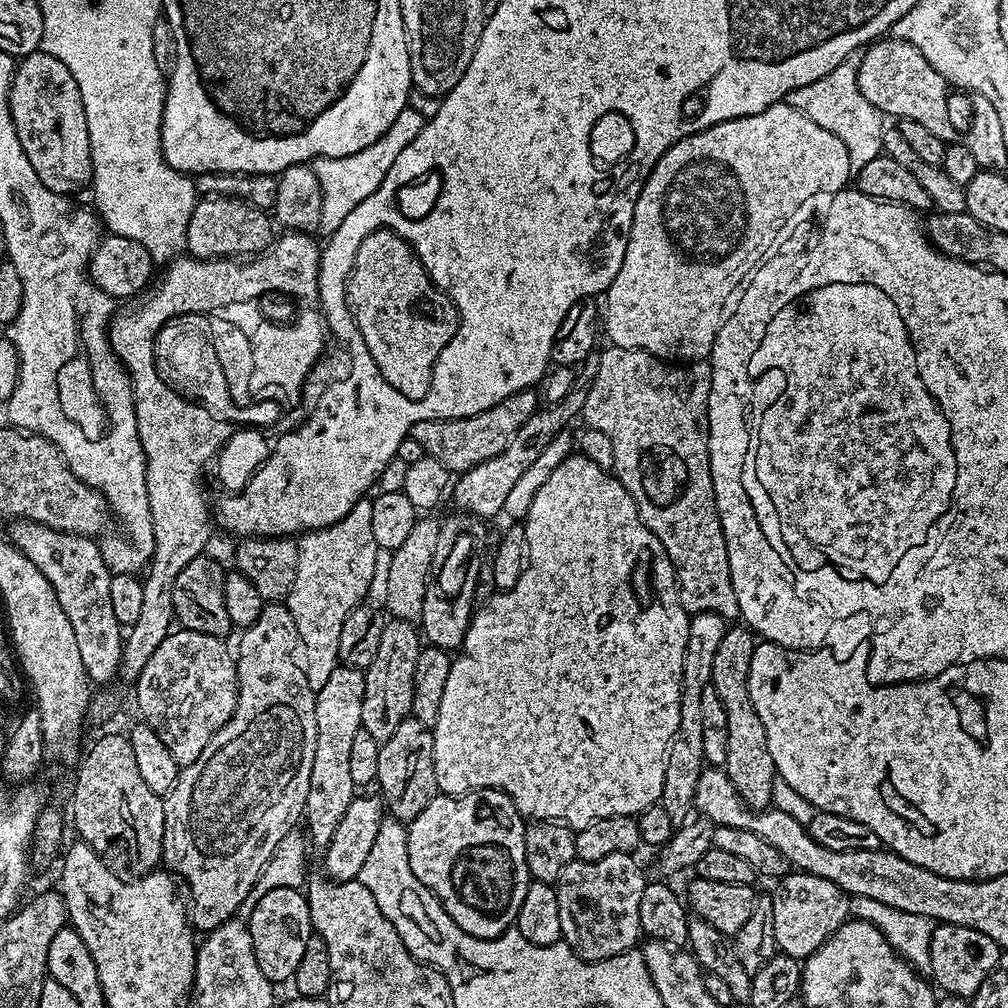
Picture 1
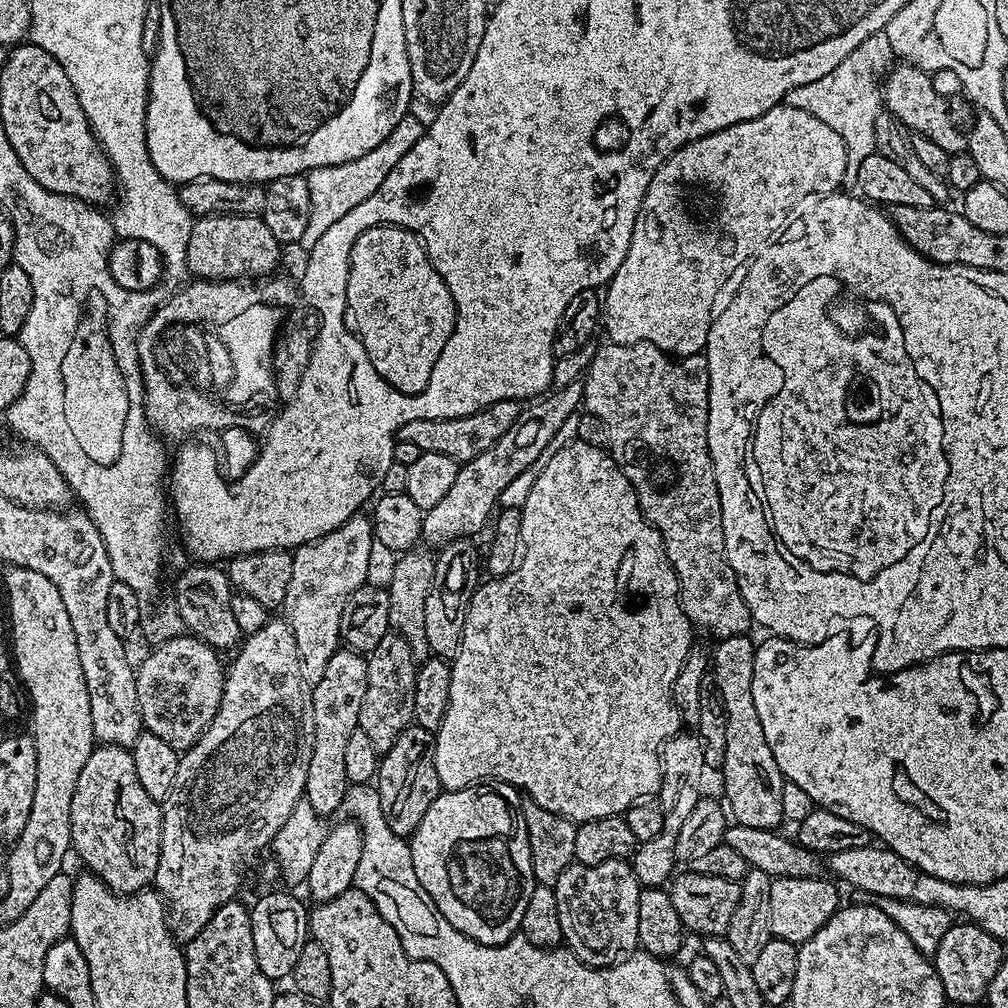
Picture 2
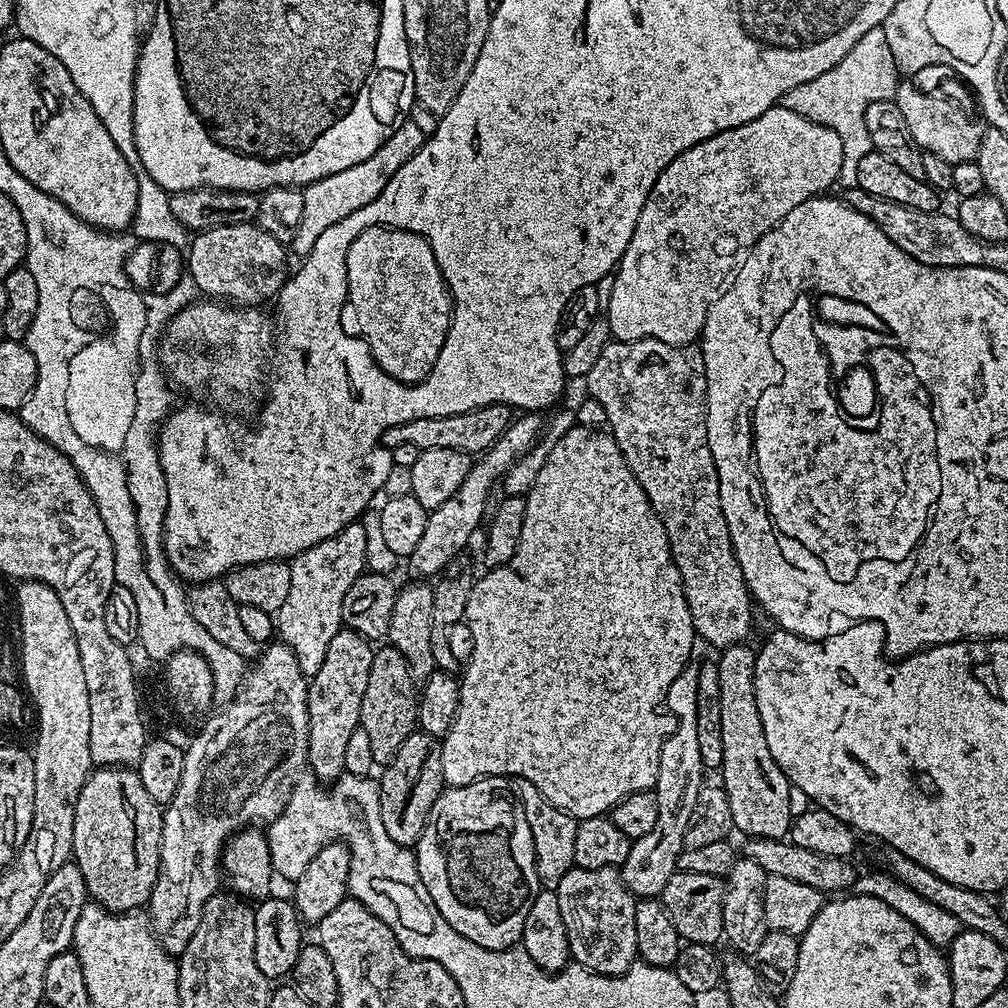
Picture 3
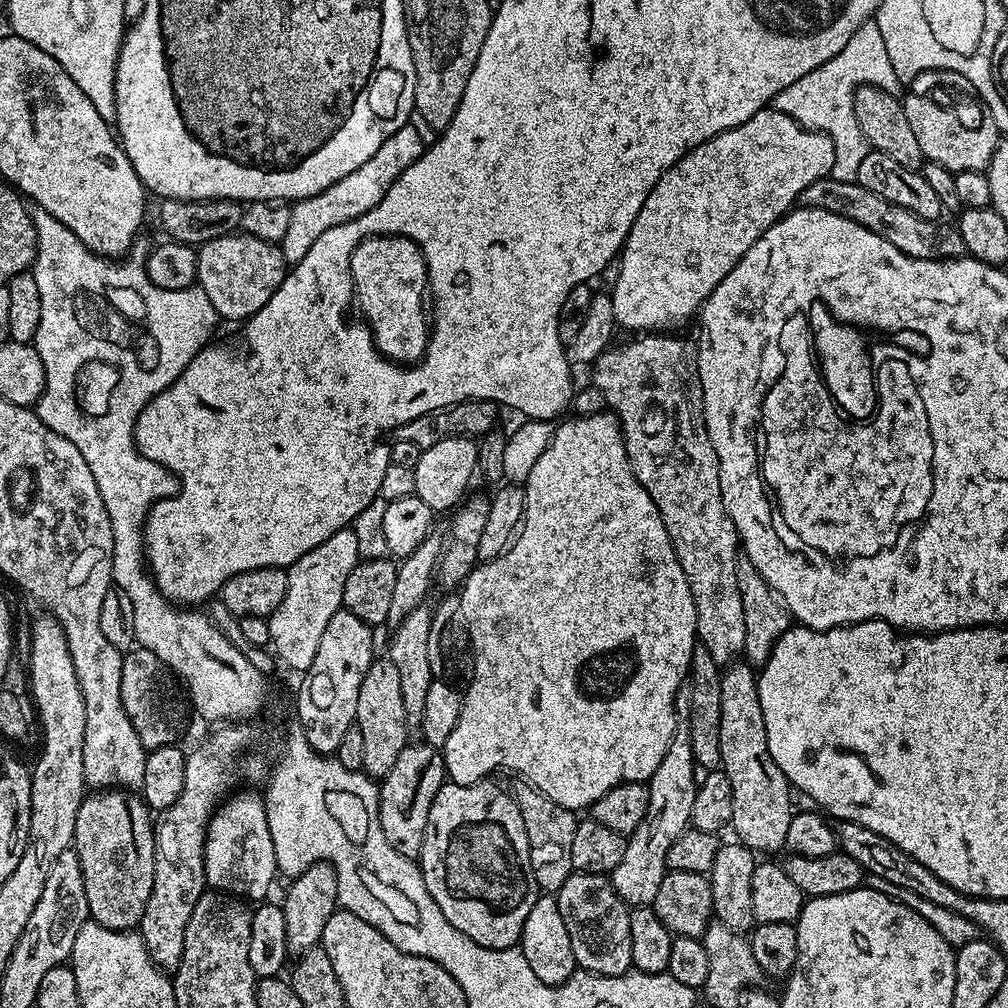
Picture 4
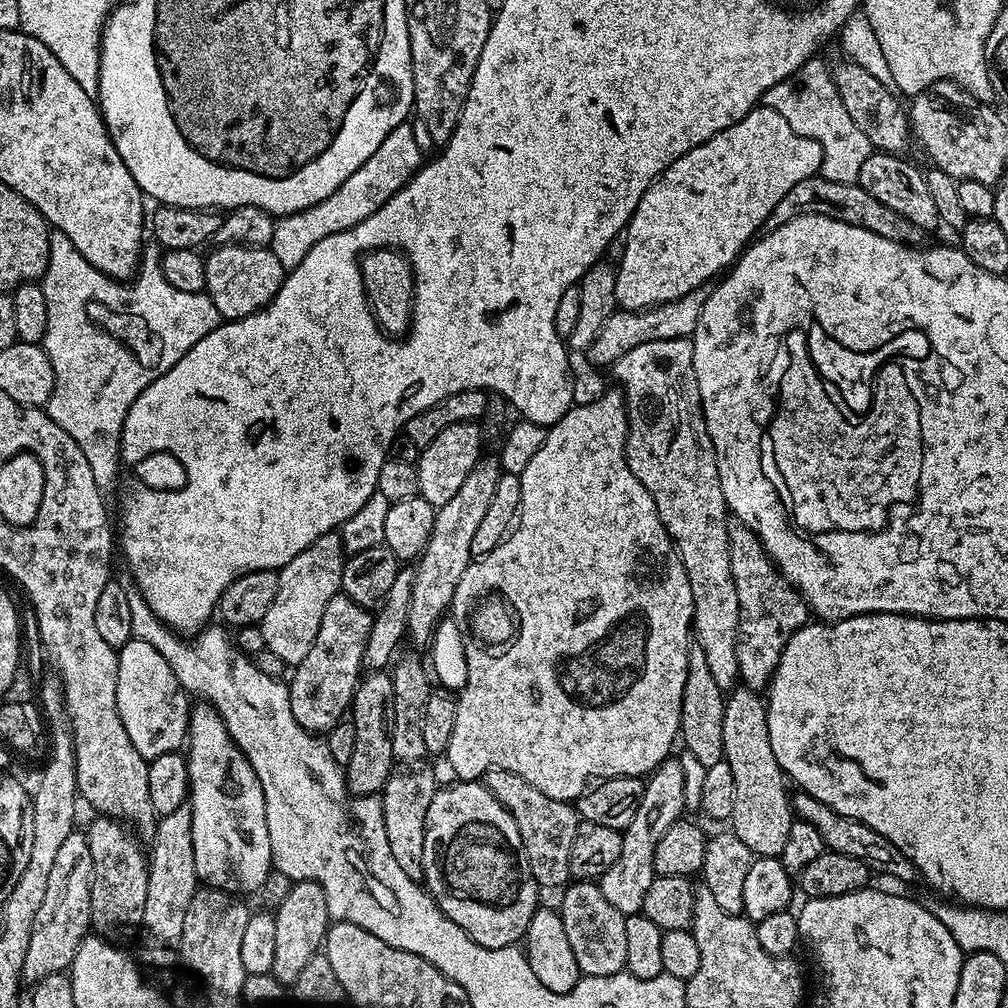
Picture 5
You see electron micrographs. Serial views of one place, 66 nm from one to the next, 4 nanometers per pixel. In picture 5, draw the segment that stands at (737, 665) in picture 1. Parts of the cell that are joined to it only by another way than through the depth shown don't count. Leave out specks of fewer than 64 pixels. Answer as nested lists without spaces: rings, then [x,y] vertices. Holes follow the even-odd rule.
[[[736,686],[727,693],[722,714],[722,742],[723,760],[729,764],[734,774],[731,831],[739,840],[746,842],[746,846],[750,846],[753,857],[778,858],[782,854],[782,846],[786,846],[786,838],[790,838],[794,813],[790,803],[790,791],[788,792],[789,785],[770,746],[768,710],[763,695],[743,686]]]

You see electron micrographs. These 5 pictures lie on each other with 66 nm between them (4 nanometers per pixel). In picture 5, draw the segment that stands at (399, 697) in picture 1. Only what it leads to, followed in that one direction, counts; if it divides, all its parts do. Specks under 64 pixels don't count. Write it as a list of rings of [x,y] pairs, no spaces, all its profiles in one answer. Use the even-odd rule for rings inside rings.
[[[372,670],[361,679],[352,695],[350,719],[354,726],[354,758],[346,766],[349,789],[357,796],[383,793],[384,783],[394,771],[396,755],[392,749],[392,703],[394,682],[384,670]],[[393,764],[393,765],[392,765]]]

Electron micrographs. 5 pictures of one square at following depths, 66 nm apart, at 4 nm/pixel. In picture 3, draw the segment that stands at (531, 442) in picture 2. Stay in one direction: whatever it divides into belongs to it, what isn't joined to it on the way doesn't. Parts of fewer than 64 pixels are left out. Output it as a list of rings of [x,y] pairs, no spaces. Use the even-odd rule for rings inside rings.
[[[526,412],[513,419],[511,426],[500,436],[494,446],[488,448],[474,463],[458,490],[454,490],[453,496],[446,498],[442,506],[431,509],[428,513],[426,531],[422,533],[422,539],[418,546],[414,546],[412,555],[407,557],[406,564],[412,567],[413,577],[416,578],[436,578],[447,569],[448,565],[457,559],[456,556],[472,540],[472,535],[476,532],[476,527],[481,527],[483,510],[486,505],[486,496],[499,478],[508,469],[528,453],[540,438],[544,420],[536,412]]]

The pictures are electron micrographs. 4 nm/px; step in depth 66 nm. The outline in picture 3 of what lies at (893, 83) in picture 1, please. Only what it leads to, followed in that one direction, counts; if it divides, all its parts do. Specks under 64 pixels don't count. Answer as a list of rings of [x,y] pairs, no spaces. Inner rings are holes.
[[[901,83],[894,93],[894,99],[898,110],[902,110],[902,118],[906,118],[906,126],[910,126],[910,134],[919,148],[930,154],[938,154],[938,158],[946,158],[946,162],[953,165],[975,160],[985,130],[985,125],[979,119],[976,121],[963,116],[950,101],[939,100],[912,84]]]

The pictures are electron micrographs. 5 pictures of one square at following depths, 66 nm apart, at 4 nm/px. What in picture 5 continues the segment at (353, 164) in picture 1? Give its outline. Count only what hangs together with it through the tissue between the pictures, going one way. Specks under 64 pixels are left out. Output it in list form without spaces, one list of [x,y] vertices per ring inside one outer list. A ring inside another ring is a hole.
[[[405,122],[397,126],[383,140],[382,146],[338,188],[340,208],[344,208],[344,212],[324,212],[323,200],[304,211],[283,216],[277,221],[274,238],[269,247],[278,258],[278,262],[282,264],[285,271],[293,270],[301,264],[311,247],[322,238],[349,229],[358,221],[364,221],[370,214],[374,214],[374,211],[380,209],[405,184],[404,176],[412,177],[415,174],[423,160],[424,154],[415,143],[411,123]]]

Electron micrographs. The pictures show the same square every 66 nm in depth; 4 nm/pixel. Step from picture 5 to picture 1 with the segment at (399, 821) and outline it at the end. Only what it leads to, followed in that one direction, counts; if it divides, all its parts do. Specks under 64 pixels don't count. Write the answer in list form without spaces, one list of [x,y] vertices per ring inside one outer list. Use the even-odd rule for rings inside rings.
[[[411,718],[404,720],[402,726],[390,734],[388,741],[380,745],[376,784],[391,819],[410,822],[418,818],[418,814],[422,814],[422,810],[426,810],[426,806],[430,806],[430,802],[440,792],[438,778],[434,774],[432,729]]]

